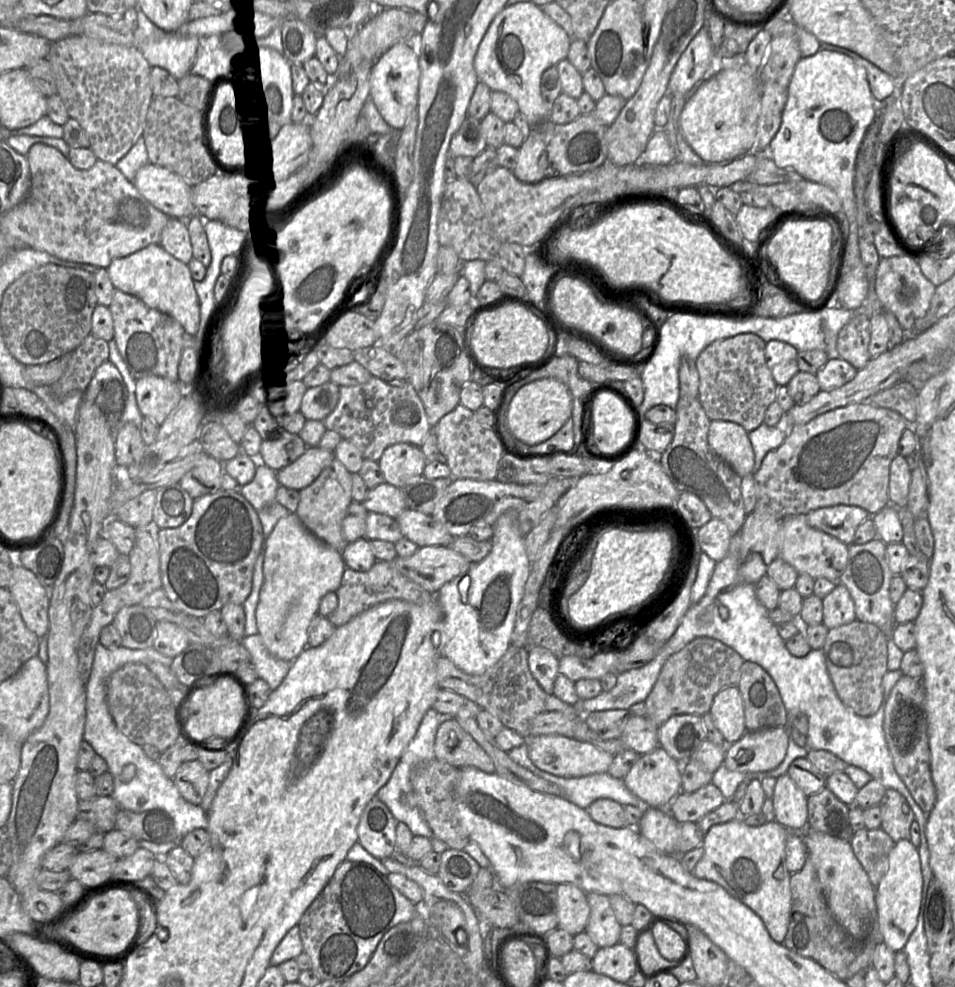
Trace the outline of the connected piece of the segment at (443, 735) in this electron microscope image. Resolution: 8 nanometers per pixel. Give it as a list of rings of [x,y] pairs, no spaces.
[[[445,718],[440,724],[434,751],[437,759],[457,768],[473,767],[488,774],[496,773],[489,755],[454,718]]]

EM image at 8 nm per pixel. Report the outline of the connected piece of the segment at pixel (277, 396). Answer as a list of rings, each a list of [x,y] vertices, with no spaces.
[[[302,381],[270,385],[266,404],[275,414],[294,414],[300,411],[301,401],[307,389]]]

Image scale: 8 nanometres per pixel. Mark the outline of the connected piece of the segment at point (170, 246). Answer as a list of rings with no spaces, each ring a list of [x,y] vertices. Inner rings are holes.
[[[170,217],[161,233],[160,245],[173,257],[187,264],[193,259],[187,220]]]

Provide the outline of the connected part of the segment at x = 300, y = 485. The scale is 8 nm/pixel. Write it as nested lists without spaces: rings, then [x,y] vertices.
[[[319,446],[307,447],[293,463],[277,471],[278,482],[299,491],[314,482],[334,459],[333,451]]]

